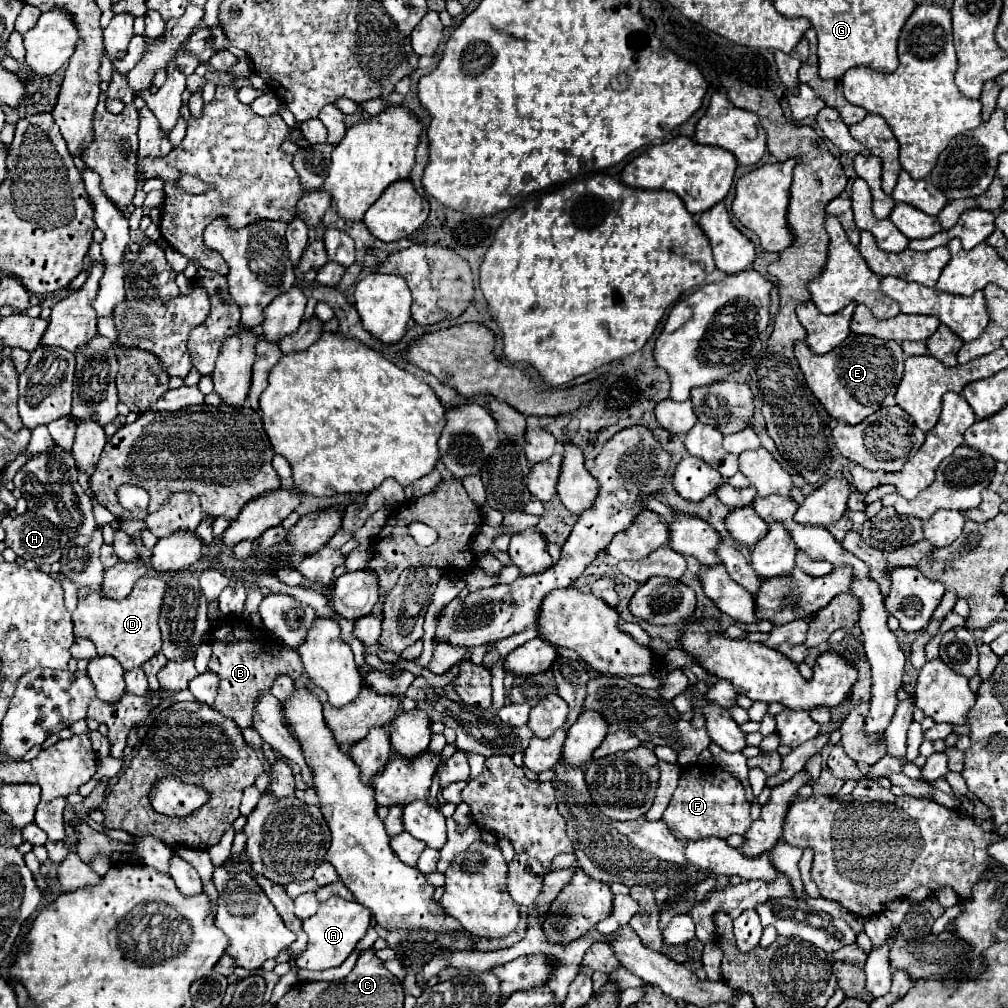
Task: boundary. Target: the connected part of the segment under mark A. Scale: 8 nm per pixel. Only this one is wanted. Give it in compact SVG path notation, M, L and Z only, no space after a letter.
M332 897L320 905L316 915L304 919L302 925L308 935L308 945L294 959L296 967L310 969L310 971L324 971L324 969L332 969L332 967L342 965L348 959L348 955L356 949L356 943L360 939L364 939L364 935L370 927L370 911L356 901Z

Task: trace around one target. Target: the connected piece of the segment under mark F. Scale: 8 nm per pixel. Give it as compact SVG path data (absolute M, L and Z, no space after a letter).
M696 765L690 769L690 773L686 769L662 819L678 839L692 839L692 841L704 837L726 839L732 833L744 835L752 825L750 801L746 799L742 783L730 773L722 771L718 765Z

